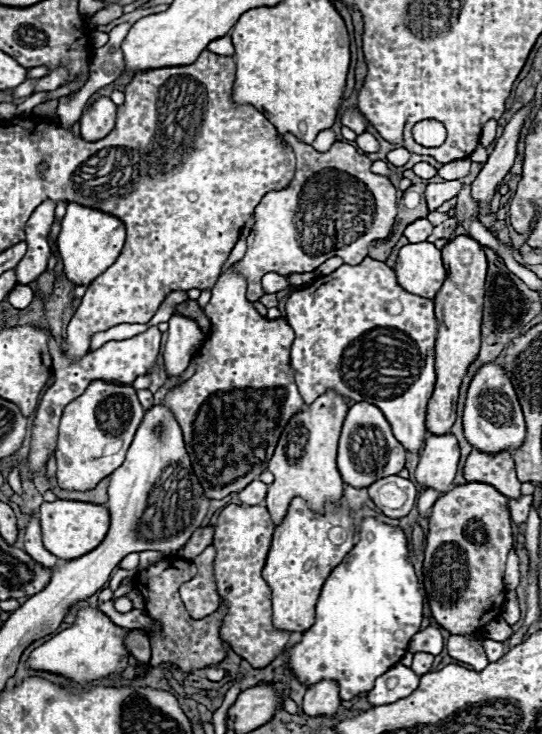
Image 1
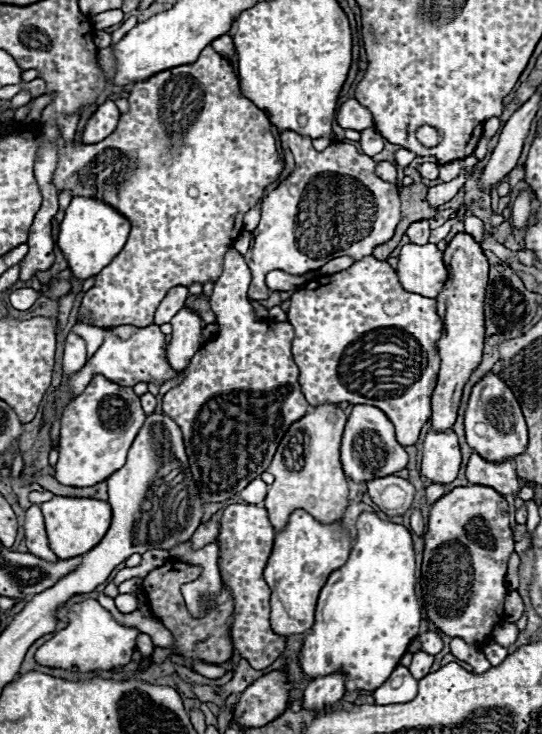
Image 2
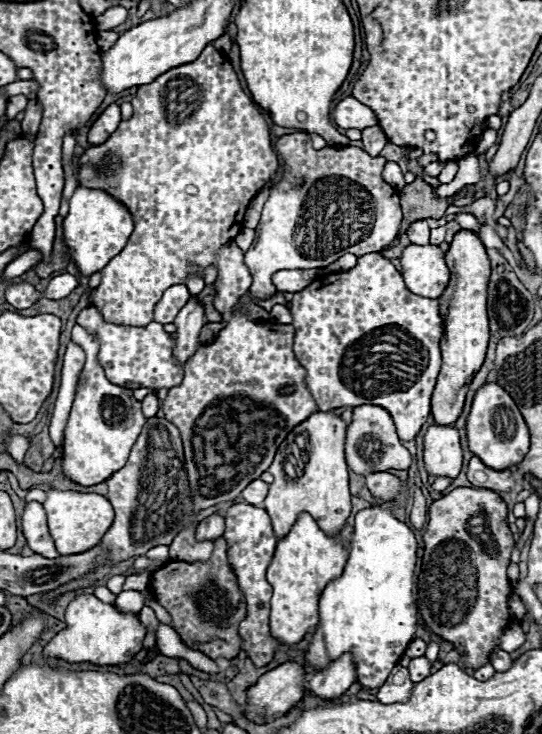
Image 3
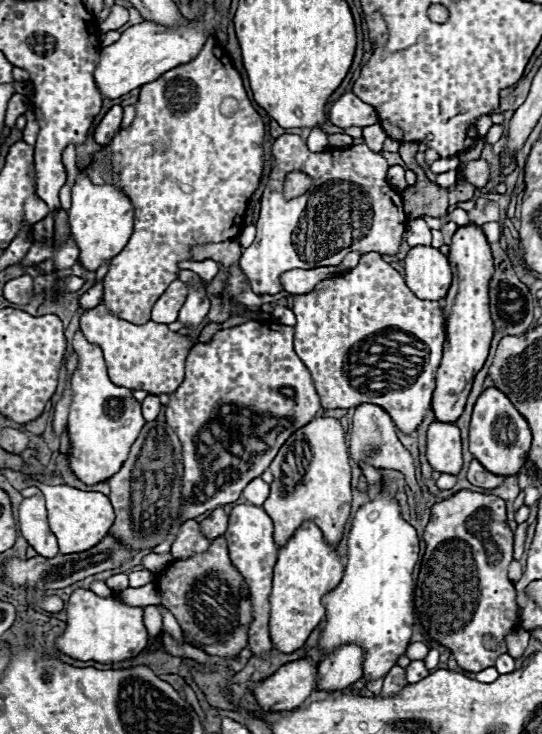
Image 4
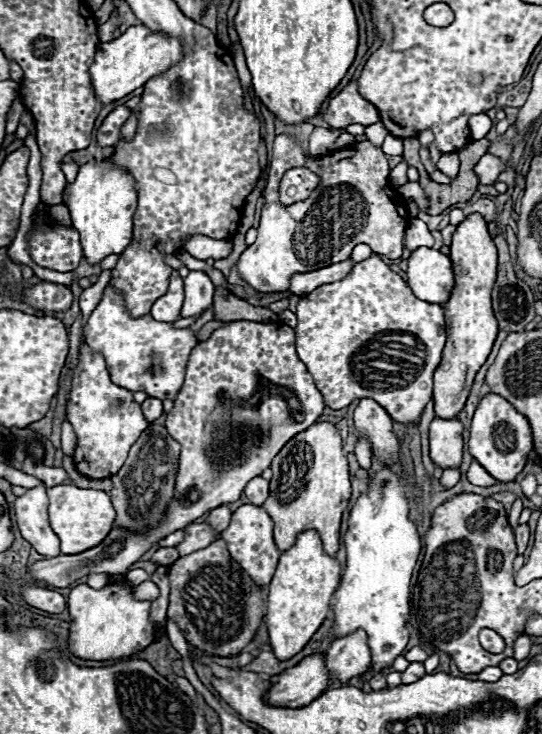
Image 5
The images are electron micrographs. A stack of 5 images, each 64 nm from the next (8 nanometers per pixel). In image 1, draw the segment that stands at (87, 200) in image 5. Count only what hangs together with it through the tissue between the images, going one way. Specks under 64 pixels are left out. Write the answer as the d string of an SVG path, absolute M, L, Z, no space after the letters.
M70 204L66 210L66 216L62 218L62 230L58 236L58 252L64 264L64 274L70 282L78 286L86 286L92 280L96 280L122 252L126 238L126 226L114 218L106 216L104 212L82 208L78 204Z

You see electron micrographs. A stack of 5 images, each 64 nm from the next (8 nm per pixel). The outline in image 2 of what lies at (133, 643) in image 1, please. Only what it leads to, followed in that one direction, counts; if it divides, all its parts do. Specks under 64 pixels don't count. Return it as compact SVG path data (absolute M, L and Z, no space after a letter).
M138 634L138 640L136 640L136 650L142 654L142 658L148 658L154 650L154 644L150 640L148 634Z

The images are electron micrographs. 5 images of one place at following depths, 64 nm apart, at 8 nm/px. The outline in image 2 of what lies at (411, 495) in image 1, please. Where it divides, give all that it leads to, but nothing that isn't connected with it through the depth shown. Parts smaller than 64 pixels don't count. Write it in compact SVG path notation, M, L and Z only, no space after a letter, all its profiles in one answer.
M384 476L368 482L368 494L374 500L374 504L378 504L380 510L392 518L404 516L404 512L412 506L416 488L404 478Z

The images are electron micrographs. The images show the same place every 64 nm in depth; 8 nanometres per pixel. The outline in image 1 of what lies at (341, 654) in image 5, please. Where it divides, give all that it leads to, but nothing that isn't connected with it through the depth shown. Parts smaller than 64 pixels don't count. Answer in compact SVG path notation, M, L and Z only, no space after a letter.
M322 680L306 690L302 710L306 716L332 716L340 706L338 684L332 680Z

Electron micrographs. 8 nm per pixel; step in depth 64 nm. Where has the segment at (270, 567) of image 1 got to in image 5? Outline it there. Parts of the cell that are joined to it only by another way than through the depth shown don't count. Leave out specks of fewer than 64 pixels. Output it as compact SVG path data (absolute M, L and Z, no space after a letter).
M316 530L302 532L294 546L280 554L276 574L270 582L270 594L266 600L266 626L270 634L270 646L280 660L288 660L298 654L312 634L320 628L328 614L330 598L340 582L340 562L328 556L322 548L322 540Z

